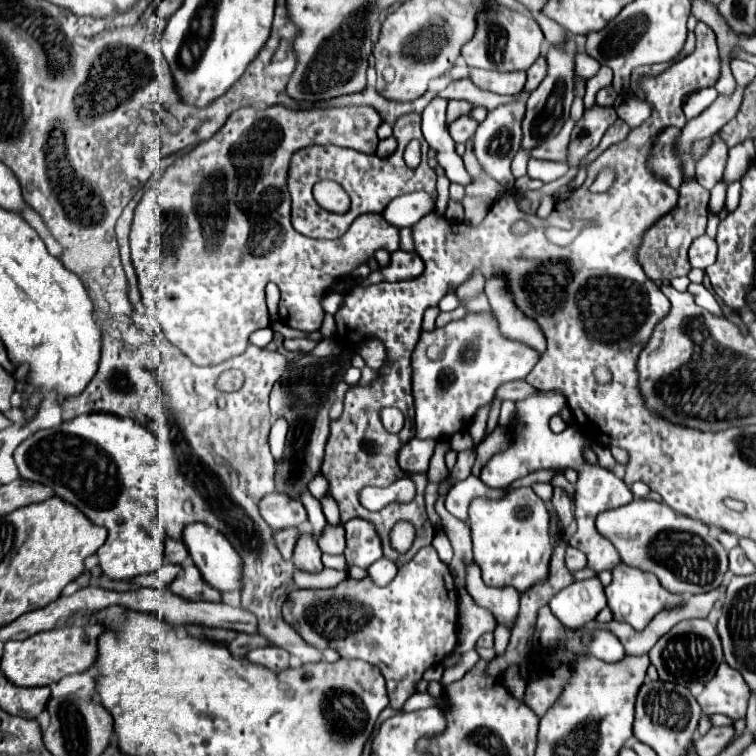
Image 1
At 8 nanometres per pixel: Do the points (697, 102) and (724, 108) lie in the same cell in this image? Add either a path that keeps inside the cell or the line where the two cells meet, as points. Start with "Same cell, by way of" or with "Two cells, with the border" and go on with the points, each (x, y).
Two cells, with the border (687, 120), (693, 119), (694, 117), (700, 115), (700, 113), (702, 113), (702, 111), (705, 111), (708, 107), (710, 107), (710, 105), (719, 96)

